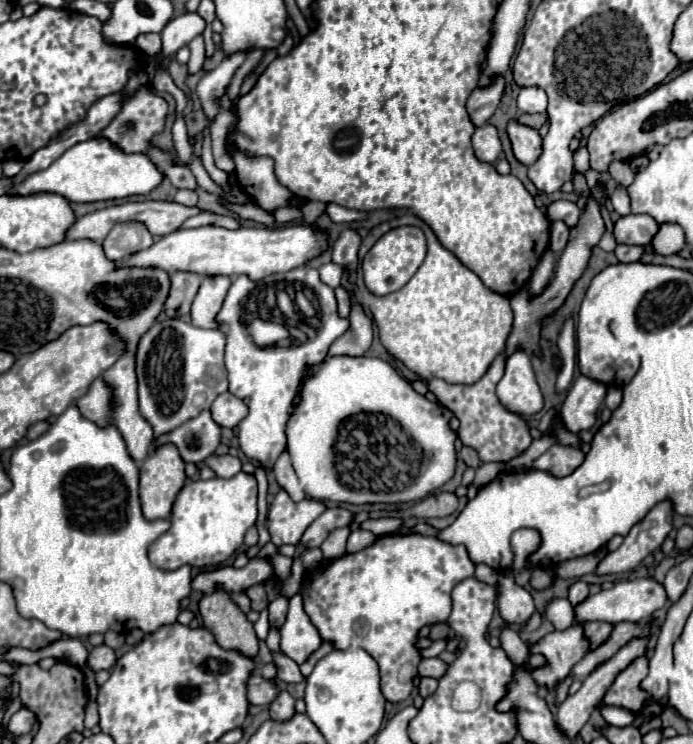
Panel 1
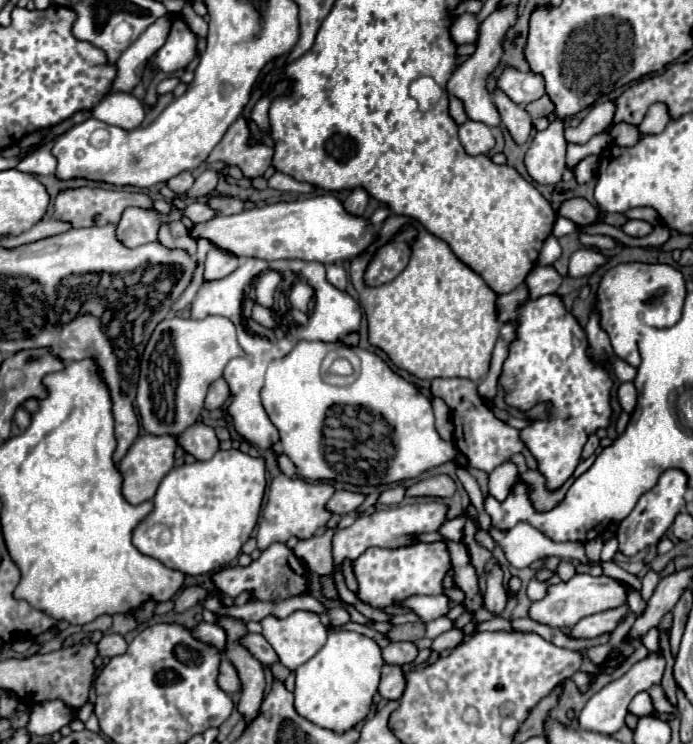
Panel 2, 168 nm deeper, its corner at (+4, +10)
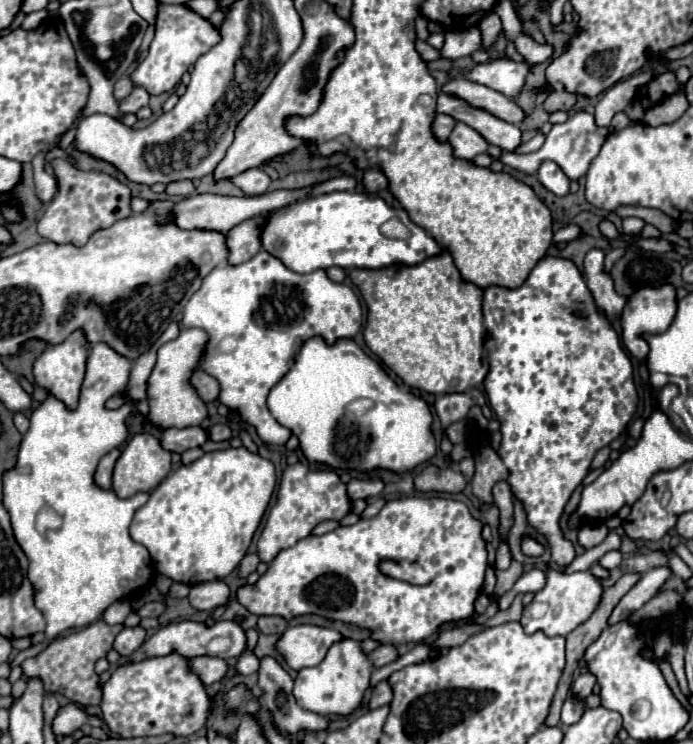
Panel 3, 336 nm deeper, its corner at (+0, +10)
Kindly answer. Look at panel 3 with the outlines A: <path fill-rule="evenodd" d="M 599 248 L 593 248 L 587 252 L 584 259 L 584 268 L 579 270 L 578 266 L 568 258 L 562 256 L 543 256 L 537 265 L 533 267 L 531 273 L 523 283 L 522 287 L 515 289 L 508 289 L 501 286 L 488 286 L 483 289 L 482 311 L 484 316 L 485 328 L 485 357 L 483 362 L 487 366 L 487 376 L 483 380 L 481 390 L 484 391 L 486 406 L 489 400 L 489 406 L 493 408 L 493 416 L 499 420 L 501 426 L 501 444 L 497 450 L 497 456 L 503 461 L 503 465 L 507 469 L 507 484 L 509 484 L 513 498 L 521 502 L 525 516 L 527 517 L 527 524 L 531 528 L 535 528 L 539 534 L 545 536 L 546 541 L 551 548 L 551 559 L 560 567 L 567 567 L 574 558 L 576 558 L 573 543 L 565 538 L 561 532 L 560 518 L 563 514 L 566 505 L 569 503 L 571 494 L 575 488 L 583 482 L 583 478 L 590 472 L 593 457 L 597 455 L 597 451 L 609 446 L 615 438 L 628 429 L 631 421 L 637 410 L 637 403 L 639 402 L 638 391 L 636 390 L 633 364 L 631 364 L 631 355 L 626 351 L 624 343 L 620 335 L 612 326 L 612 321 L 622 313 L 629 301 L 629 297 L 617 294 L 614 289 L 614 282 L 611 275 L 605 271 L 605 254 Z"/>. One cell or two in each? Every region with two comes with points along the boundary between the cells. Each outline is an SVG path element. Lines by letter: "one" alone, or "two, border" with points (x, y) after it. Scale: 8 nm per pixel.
A: two, border (582, 271), (596, 307), (611, 321)

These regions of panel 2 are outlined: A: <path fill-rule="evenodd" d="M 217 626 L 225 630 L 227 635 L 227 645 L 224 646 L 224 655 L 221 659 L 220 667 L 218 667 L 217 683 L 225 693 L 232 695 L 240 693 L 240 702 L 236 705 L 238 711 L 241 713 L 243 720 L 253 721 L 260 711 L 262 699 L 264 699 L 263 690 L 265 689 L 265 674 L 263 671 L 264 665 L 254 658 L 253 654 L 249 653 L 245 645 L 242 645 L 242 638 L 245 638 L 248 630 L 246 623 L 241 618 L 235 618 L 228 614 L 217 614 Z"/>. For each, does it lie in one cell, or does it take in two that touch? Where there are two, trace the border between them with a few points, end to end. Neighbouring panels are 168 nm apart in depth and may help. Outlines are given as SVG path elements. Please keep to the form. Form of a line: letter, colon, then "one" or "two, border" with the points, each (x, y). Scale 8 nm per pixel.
A: two, border (225, 655), (237, 672), (241, 693)

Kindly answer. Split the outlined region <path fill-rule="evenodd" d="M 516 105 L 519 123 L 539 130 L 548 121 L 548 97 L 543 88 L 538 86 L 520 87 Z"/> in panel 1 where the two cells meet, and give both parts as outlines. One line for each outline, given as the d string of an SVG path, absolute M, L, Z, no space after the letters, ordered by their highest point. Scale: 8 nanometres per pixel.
M538 86L520 87L516 105L519 114L544 114L548 109L548 97L545 90Z
M520 113L517 117L519 123L525 124L525 126L530 126L531 128L535 128L535 130L539 130L545 122L548 121L547 113L544 114L527 114Z

